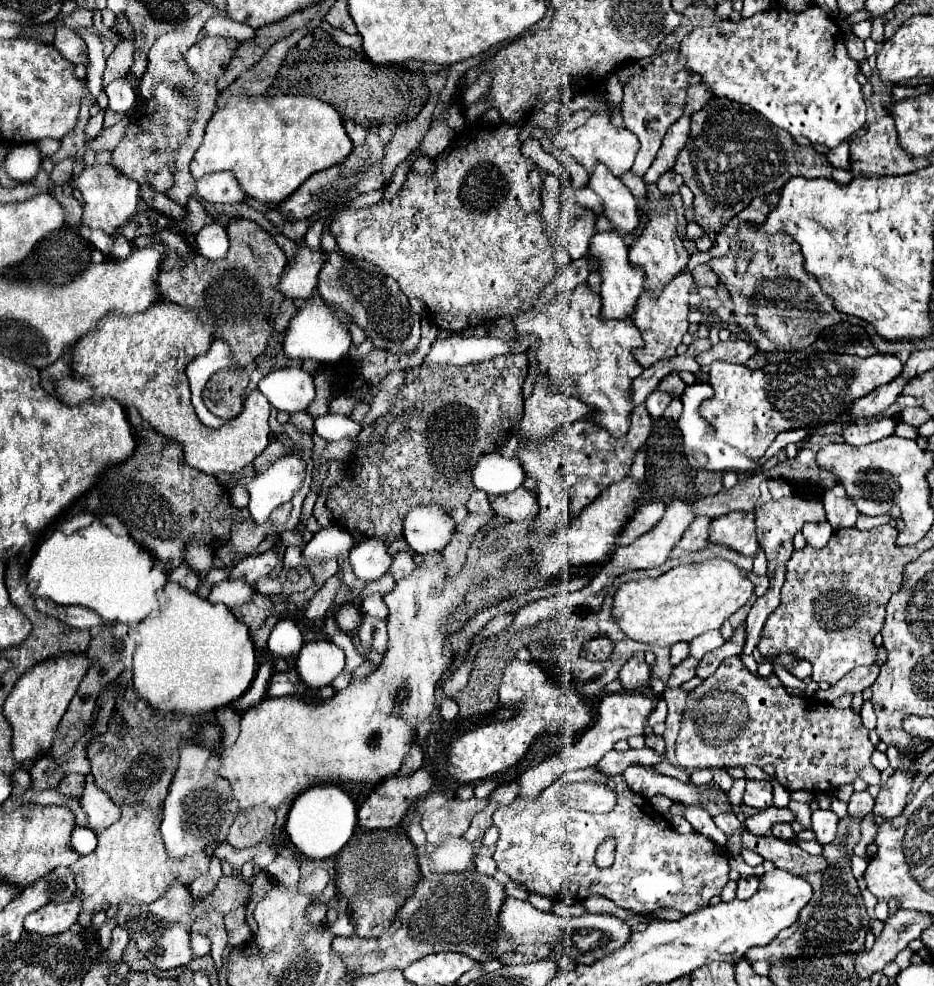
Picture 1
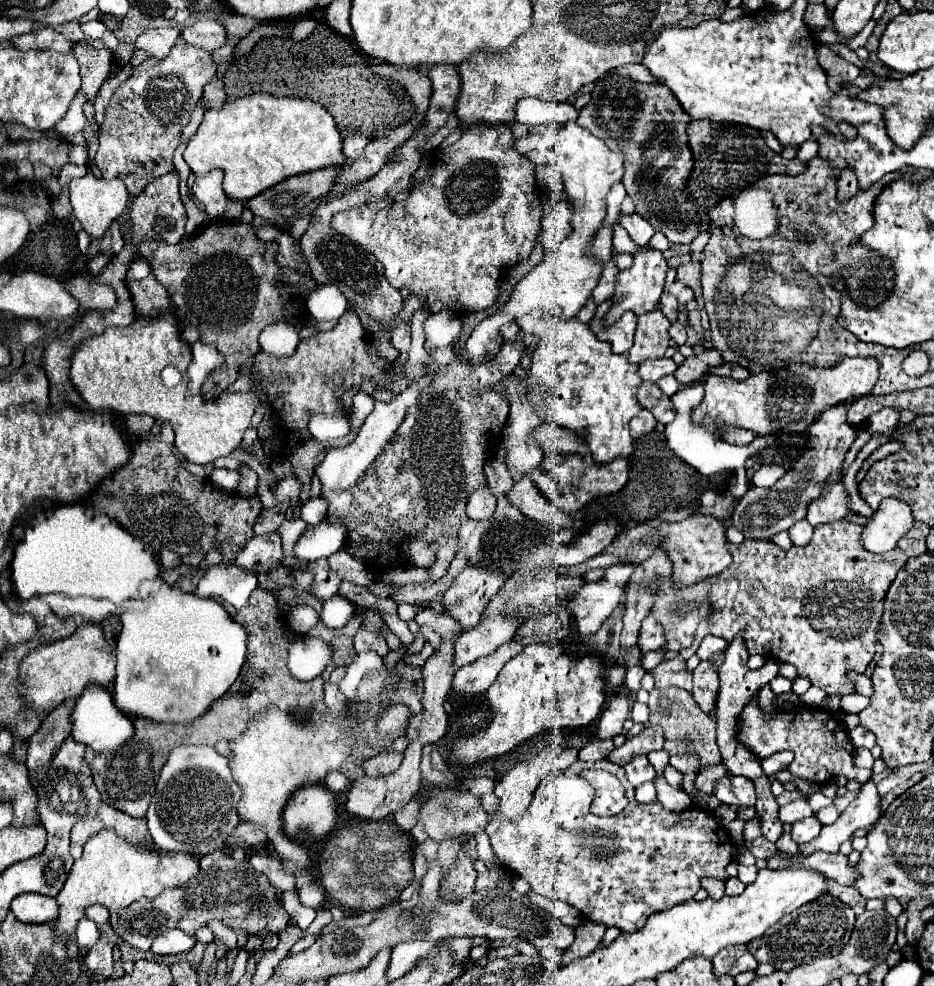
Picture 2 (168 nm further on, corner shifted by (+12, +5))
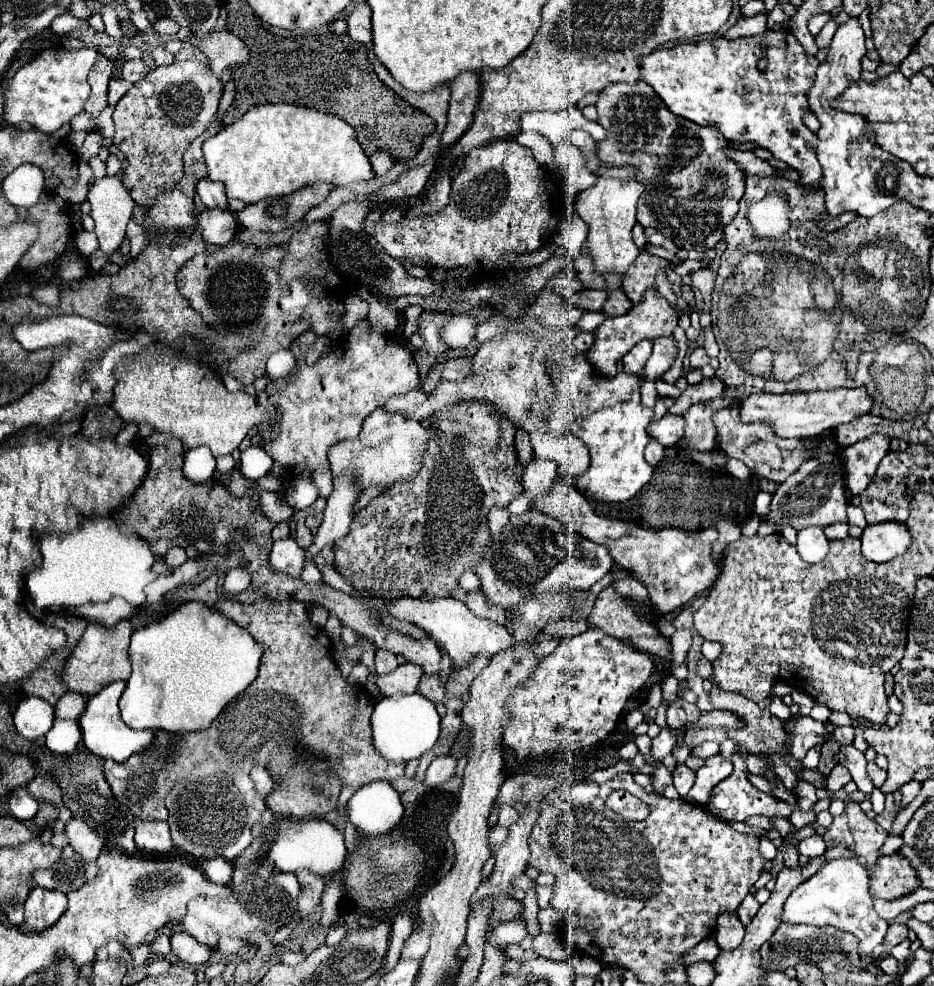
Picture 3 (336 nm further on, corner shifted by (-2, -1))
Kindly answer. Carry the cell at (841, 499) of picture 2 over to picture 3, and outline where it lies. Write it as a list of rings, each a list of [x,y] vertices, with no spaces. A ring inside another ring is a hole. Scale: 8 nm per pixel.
[[[836,523],[836,525],[830,525],[830,527],[826,527],[824,529],[824,533],[826,533],[826,537],[830,539],[830,541],[836,541],[836,539],[846,539],[848,537],[848,523]]]

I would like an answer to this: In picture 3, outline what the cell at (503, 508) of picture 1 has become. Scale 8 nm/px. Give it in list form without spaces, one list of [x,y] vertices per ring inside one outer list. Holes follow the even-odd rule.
[[[556,477],[554,487],[550,495],[544,495],[538,499],[536,507],[552,515],[554,519],[566,523],[568,527],[574,527],[578,535],[608,547],[612,559],[632,573],[634,579],[638,579],[642,585],[648,589],[648,597],[652,605],[656,607],[658,613],[670,613],[694,599],[698,593],[710,589],[714,585],[714,579],[718,579],[718,569],[720,565],[712,559],[710,555],[710,543],[718,539],[716,529],[704,529],[700,533],[686,533],[680,529],[642,529],[636,523],[630,521],[620,521],[620,519],[608,519],[608,517],[598,517],[590,503],[582,499],[574,487],[562,483],[560,477]]]

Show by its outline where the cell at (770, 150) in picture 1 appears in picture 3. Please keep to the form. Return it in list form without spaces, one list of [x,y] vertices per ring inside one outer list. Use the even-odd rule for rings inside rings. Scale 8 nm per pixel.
[[[728,145],[728,155],[732,157],[732,159],[736,159],[736,163],[740,163],[742,165],[742,169],[744,169],[744,173],[746,175],[762,175],[762,177],[768,177],[768,175],[774,175],[774,167],[770,167],[766,161],[762,161],[762,159],[758,159],[752,151],[736,151],[736,149],[732,149],[730,145]]]

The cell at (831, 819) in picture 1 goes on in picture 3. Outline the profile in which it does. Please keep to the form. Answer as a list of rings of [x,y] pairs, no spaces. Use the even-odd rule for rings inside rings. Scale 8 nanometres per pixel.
[[[820,835],[806,837],[798,845],[798,853],[806,855],[806,857],[818,857],[818,855],[822,855],[822,851],[826,851],[826,843],[824,843],[824,839]]]

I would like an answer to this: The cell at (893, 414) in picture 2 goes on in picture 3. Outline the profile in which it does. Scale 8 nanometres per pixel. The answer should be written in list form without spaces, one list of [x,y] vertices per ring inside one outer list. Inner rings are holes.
[[[872,435],[870,439],[844,449],[844,481],[850,495],[860,495],[868,487],[878,463],[888,453],[888,443],[890,439],[886,435]]]

